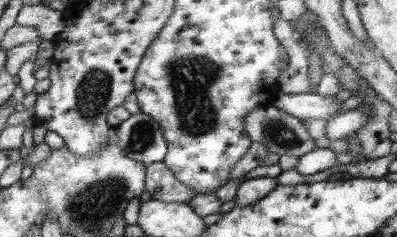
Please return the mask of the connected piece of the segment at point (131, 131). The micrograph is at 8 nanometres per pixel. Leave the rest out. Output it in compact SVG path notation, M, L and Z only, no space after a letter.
M143 112L132 115L114 130L118 146L124 148L128 158L145 165L163 162L168 143L162 135L162 128L151 116Z

